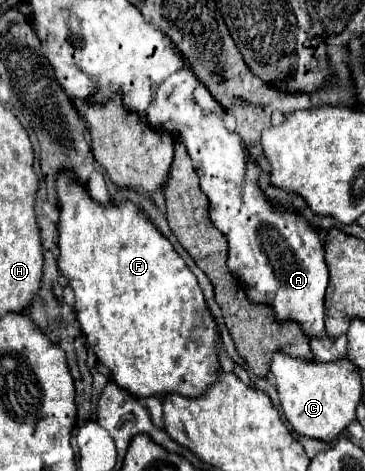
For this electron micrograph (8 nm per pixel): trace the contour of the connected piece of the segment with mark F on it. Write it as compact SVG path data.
M56 174L56 192L58 192L58 202L60 202L60 218L58 218L58 268L62 272L62 276L68 280L68 286L74 292L74 308L76 308L76 316L78 322L82 326L82 332L86 334L88 346L92 348L92 352L96 354L98 362L104 364L114 382L136 394L136 396L164 396L164 394L182 394L182 396L198 396L202 394L202 390L206 390L214 380L216 380L216 370L218 360L216 360L216 350L214 350L214 342L218 336L216 330L216 322L212 312L208 310L206 302L204 302L204 294L198 286L196 276L188 270L186 262L180 258L180 254L174 250L174 246L168 242L168 238L164 234L160 234L156 230L156 226L152 224L152 220L146 216L146 212L142 212L134 202L130 200L122 200L122 202L110 202L110 204L98 204L94 198L90 198L86 186L76 186L76 182L72 182L72 174Z

